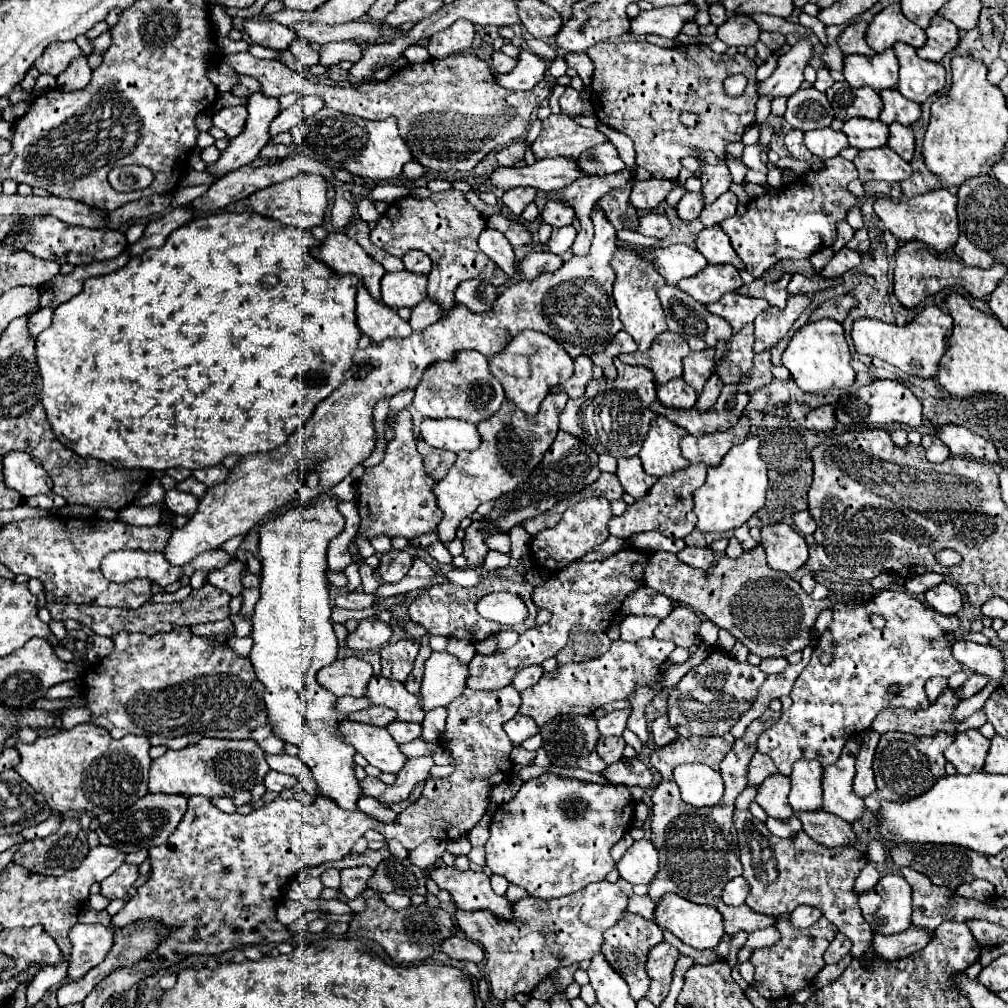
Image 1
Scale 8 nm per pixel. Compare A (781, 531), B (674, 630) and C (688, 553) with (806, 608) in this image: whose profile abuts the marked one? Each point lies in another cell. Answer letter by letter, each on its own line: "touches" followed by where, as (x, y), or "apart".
A: touches (768, 565)
B: touches (692, 608)
C: touches (695, 566)

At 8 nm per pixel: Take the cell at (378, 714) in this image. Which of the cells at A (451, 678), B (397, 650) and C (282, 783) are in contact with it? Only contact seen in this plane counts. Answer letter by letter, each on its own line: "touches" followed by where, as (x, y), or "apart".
A: apart
B: apart
C: apart

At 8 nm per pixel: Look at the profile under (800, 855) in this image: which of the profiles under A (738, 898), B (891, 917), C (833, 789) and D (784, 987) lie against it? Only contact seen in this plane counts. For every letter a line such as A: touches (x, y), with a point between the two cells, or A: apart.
A: touches (748, 886)
B: touches (863, 916)
C: apart
D: touches (831, 922)

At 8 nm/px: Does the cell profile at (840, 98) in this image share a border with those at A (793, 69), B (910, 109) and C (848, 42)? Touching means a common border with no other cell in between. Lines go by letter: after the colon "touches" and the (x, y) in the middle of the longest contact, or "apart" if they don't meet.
A: apart
B: touches (882, 104)
C: apart

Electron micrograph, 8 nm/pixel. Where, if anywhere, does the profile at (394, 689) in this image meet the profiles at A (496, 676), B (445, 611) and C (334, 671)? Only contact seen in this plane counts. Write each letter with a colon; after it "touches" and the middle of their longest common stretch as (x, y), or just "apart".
A: apart
B: apart
C: touches (367, 685)

